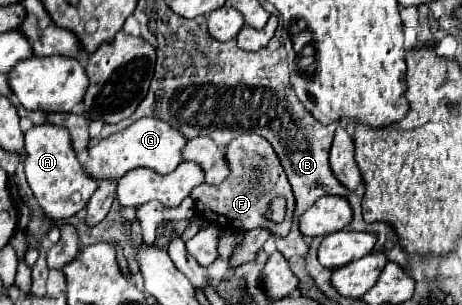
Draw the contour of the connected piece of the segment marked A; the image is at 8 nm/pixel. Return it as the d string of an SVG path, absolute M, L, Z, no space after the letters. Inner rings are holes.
M53 124L33 126L25 132L25 152L25 176L39 206L43 208L43 214L53 220L75 216L89 202L89 196L97 188L97 180L87 176L81 168L71 144L69 130L65 126Z

